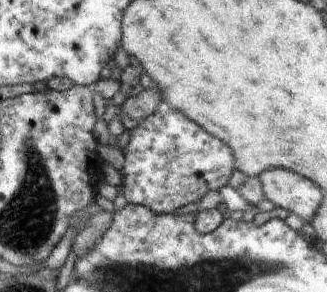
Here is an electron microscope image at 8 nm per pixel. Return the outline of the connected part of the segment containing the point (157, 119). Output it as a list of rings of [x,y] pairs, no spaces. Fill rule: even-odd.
[[[163,108],[146,116],[138,127],[131,130],[129,145],[123,148],[125,157],[120,170],[124,177],[124,197],[128,204],[140,204],[157,214],[169,214],[182,209],[188,203],[201,201],[207,191],[228,185],[234,168],[234,158],[229,145],[206,133],[198,124],[184,117],[176,110]]]

